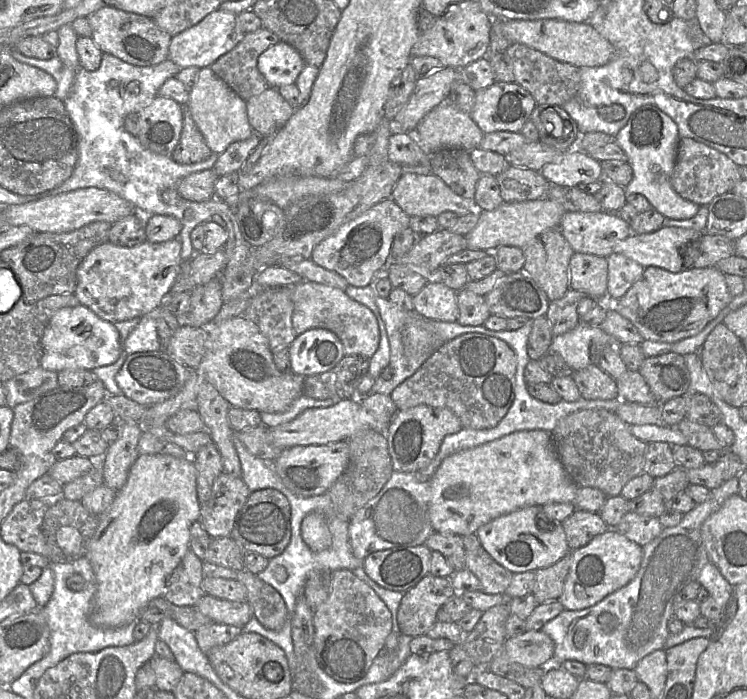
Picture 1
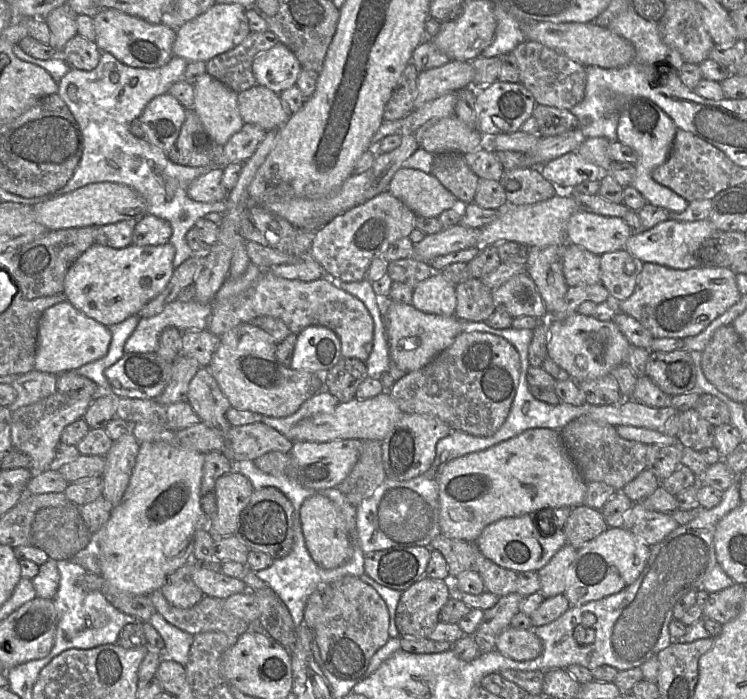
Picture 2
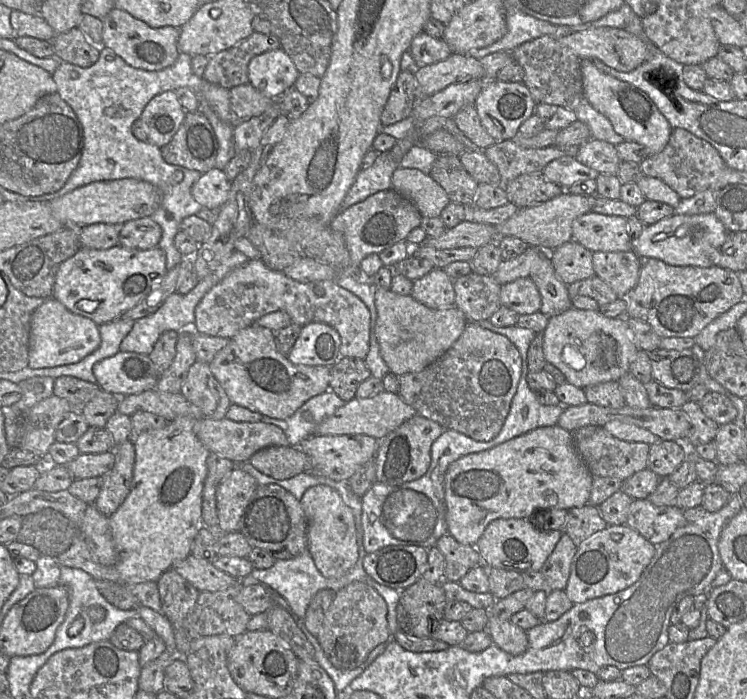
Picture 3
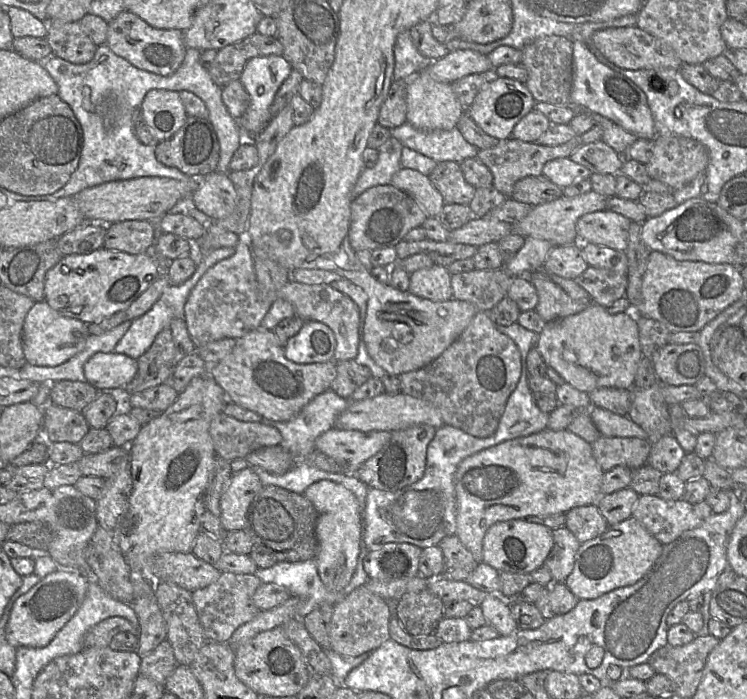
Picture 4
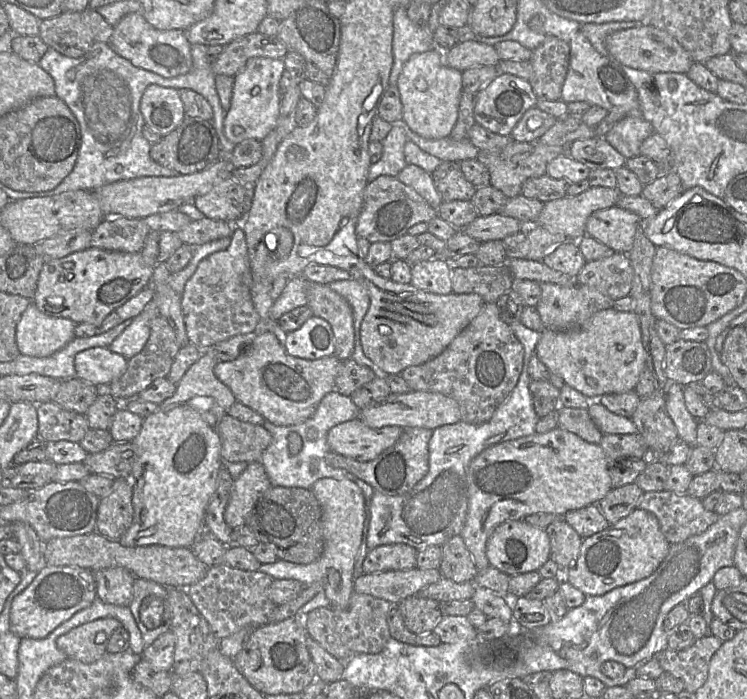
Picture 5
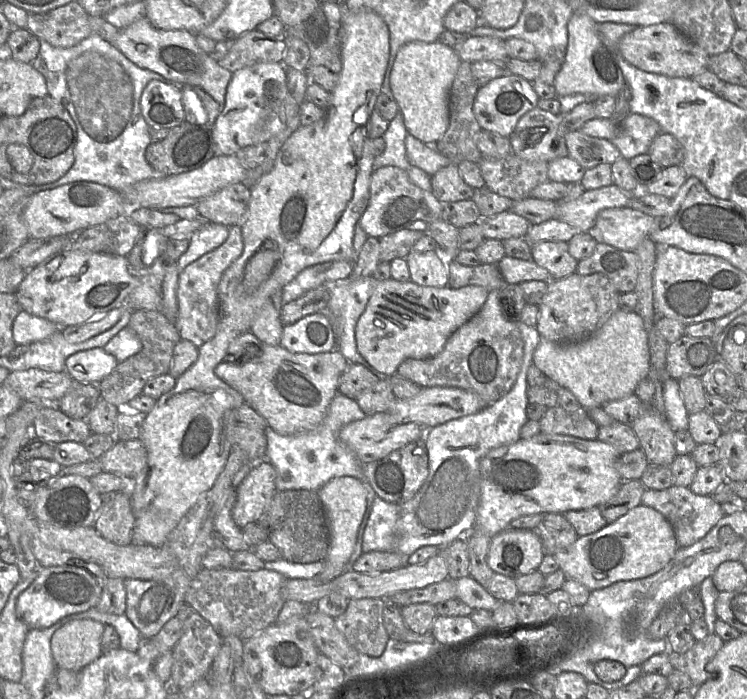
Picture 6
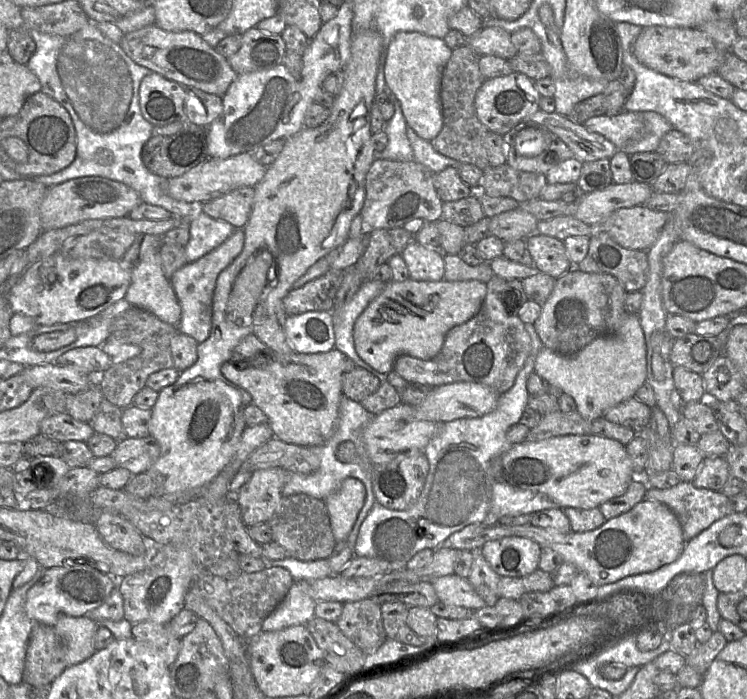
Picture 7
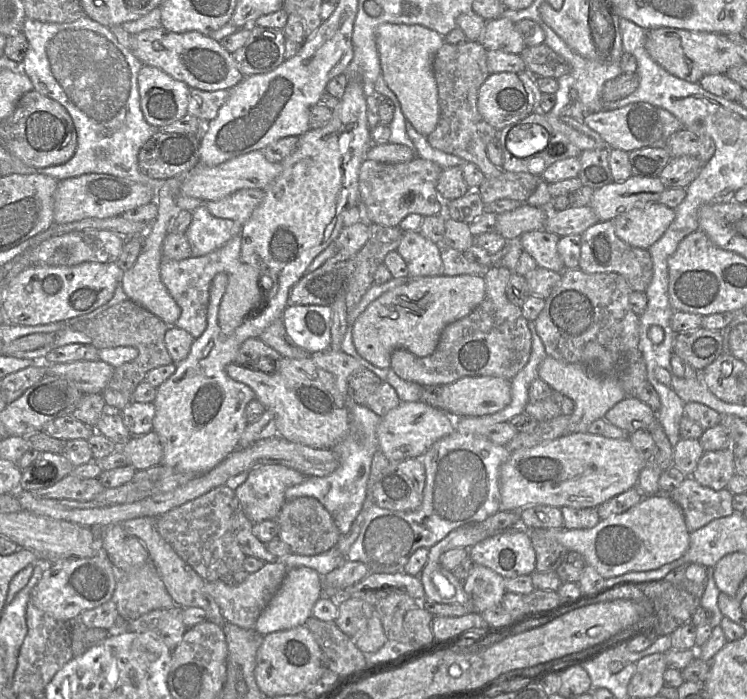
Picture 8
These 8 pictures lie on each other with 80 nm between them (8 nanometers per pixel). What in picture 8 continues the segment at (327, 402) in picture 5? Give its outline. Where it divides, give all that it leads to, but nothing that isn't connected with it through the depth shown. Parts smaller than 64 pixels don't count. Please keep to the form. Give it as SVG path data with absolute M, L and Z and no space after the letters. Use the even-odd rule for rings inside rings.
M349 397L348 412L349 432L342 441L332 448L339 458L338 468L327 476L307 477L301 484L289 487L285 491L286 501L299 497L317 499L332 515L340 535L349 532L366 498L372 459L375 452L378 451L376 429L381 419L365 405L350 402Z

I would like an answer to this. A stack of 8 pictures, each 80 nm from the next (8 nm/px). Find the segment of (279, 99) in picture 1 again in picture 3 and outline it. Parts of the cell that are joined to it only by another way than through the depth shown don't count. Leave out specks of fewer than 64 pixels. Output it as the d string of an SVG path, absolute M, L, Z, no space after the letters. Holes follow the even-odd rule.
M241 84L229 89L230 106L237 121L262 114L275 99L262 94L251 84Z

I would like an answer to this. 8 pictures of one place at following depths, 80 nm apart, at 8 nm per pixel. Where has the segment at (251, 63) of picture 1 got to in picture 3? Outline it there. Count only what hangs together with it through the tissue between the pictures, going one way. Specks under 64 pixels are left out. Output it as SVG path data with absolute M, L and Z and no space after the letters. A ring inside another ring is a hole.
M253 31L236 45L210 56L202 77L227 89L247 84L248 64L251 58L276 48L280 48L280 41L272 33Z

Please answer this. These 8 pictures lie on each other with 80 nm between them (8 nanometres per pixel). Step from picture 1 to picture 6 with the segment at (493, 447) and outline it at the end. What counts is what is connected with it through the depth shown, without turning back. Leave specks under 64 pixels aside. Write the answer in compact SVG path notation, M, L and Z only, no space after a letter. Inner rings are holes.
M538 434L530 439L495 448L480 461L479 485L480 501L476 522L466 537L470 559L470 576L487 589L494 571L487 563L488 547L492 538L510 527L513 520L524 515L560 513L586 510L598 507L619 491L623 480L616 469L620 454L608 443L596 440L584 440L570 435Z

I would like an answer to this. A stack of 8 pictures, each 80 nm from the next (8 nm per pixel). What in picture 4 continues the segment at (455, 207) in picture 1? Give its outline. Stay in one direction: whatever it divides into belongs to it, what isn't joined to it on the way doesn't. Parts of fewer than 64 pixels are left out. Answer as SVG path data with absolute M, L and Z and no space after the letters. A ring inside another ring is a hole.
M401 168L392 177L391 184L411 194L428 217L438 217L445 203L429 176L410 168Z

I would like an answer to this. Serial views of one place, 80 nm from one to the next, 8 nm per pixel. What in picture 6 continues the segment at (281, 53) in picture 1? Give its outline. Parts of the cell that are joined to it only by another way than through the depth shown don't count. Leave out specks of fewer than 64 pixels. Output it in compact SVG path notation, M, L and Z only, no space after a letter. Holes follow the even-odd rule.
M262 62L233 72L222 110L212 126L216 154L235 155L241 148L267 142L293 123L300 105L289 92L286 78L282 63Z

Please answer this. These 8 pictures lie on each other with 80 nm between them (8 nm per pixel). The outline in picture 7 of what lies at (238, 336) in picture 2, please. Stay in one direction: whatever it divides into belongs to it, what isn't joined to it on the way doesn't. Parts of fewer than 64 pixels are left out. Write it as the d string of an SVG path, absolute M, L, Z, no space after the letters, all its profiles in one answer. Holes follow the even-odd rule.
M332 349L325 353L300 354L292 352L289 354L272 354L270 360L265 360L266 353L254 357L252 363L225 362L220 367L224 378L231 383L247 391L252 403L256 405L267 417L275 438L286 443L296 444L304 447L318 446L326 442L336 430L338 424L338 409L342 393L342 378L353 370L355 363L345 354ZM265 362L261 368L250 367Z

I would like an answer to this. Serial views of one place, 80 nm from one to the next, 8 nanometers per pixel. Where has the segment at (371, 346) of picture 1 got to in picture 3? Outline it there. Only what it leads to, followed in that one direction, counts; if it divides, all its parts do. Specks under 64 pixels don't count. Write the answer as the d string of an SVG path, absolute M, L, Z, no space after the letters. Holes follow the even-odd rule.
M260 259L248 260L243 265L234 268L203 296L195 307L193 331L230 339L241 329L253 325L260 317L279 310L288 314L291 323L301 327L312 322L319 322L334 328L341 339L340 357L364 360L369 352L370 312L357 296L338 286L334 280L300 283L287 277L282 271L268 268Z

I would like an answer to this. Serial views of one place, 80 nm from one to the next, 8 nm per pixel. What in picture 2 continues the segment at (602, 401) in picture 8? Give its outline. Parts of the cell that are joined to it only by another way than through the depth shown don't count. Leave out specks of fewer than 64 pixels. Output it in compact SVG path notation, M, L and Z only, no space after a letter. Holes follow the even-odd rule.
M576 312L563 320L549 318L547 355L577 383L606 375L626 363L630 343L613 321L600 321Z

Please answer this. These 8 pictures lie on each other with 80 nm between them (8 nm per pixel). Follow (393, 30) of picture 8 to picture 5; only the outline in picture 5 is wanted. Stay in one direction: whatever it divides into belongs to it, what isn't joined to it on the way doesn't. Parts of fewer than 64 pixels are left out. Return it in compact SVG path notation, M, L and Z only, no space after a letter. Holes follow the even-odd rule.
M434 46L428 51L415 53L406 61L397 81L403 106L402 123L410 130L426 139L448 137L458 118L462 93L462 72L449 67L444 62L444 51Z

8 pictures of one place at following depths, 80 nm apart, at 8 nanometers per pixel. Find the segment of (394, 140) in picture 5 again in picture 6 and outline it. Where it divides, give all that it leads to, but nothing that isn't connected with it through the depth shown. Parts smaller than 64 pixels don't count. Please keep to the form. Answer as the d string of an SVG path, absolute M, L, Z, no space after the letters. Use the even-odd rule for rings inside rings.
M399 112L395 118L389 121L387 130L383 138L385 140L384 152L375 157L373 169L385 166L395 166L404 170L408 170L411 166L406 155L405 139L408 131L404 125L404 120Z

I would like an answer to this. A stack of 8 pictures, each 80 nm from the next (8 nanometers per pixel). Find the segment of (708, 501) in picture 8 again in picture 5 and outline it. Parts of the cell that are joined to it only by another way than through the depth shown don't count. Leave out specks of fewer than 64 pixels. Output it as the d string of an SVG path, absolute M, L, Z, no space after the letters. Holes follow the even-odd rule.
M644 492L637 508L656 516L662 533L672 545L703 533L720 517L707 511L701 500L687 493Z

